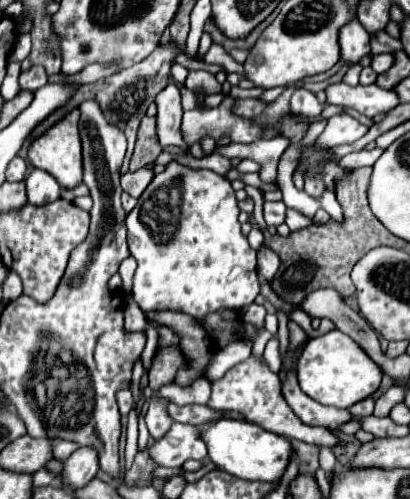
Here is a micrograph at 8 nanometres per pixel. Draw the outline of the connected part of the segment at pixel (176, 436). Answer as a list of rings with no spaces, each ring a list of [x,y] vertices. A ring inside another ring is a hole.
[[[174,423],[170,431],[148,447],[148,453],[156,465],[182,467],[188,459],[202,461],[206,457],[206,445],[198,441],[198,427]]]

